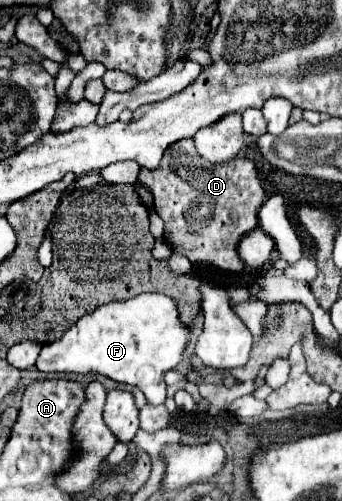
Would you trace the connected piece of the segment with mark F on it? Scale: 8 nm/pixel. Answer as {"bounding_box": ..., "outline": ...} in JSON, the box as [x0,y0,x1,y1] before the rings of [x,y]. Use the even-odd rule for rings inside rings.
{"bounding_box":[36,293,190,405],"outline":[[[140,293],[126,301],[112,301],[100,305],[96,311],[78,319],[78,323],[72,325],[58,341],[46,343],[42,347],[40,357],[36,361],[36,369],[44,373],[78,373],[78,375],[100,373],[104,377],[112,377],[112,381],[116,383],[138,387],[144,393],[148,405],[160,405],[166,399],[164,375],[182,361],[182,353],[188,339],[190,331],[184,323],[180,323],[176,303],[170,297],[160,293]]]}

